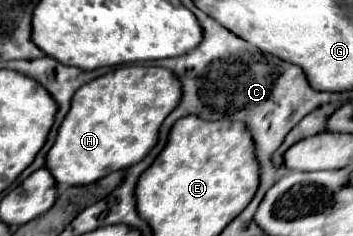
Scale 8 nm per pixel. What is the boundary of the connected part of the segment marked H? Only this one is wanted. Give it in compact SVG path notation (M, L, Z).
M120 66L84 84L58 128L46 168L56 184L84 186L140 162L158 142L158 128L180 100L180 82L166 68Z

